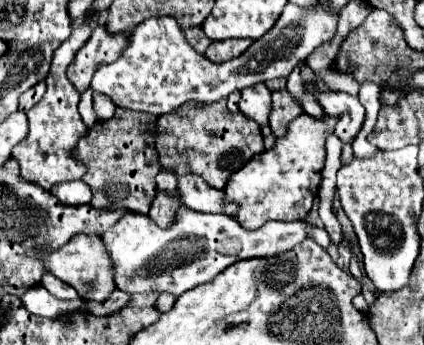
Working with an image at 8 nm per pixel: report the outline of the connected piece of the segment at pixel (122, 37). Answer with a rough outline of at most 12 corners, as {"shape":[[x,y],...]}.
{"shape":[[98,26],[68,68],[80,94],[100,66],[118,60],[126,34]]}

